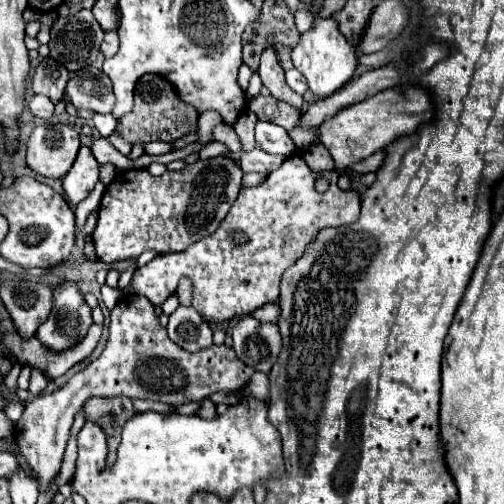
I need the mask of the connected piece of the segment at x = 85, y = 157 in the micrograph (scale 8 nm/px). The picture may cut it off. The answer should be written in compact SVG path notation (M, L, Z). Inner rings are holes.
M81 145L73 167L67 171L67 175L61 177L65 197L69 197L67 201L73 207L77 207L89 195L89 191L95 187L97 181L99 181L99 163L91 155L89 147Z

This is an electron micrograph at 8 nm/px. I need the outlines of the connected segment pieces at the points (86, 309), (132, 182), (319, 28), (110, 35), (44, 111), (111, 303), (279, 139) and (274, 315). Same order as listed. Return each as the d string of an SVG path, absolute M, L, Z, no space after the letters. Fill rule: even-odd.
M67 281L53 291L51 315L35 335L47 349L61 353L79 343L91 325L91 307L85 303L79 287Z
M223 153L205 161L199 159L193 165L185 165L181 171L165 171L159 177L151 175L147 169L121 171L105 189L99 205L99 219L93 231L97 259L111 265L117 261L137 259L147 249L155 249L159 255L185 251L189 245L215 233L239 195L241 177L241 165L231 157L231 153Z
M317 19L313 23L313 27L301 35L297 47L293 47L291 61L293 61L295 69L305 75L309 91L313 91L317 97L333 95L337 89L341 89L353 77L355 67L357 67L355 49L339 33L337 23L333 19Z
M107 31L105 39L101 43L101 53L105 57L113 57L119 51L119 39L117 39L117 31Z
M33 95L27 103L27 107L31 109L31 113L39 119L49 119L53 113L53 103L49 99L45 99L43 95Z
M107 285L101 287L101 299L103 299L103 303L105 303L105 307L107 307L109 311L115 307L115 303L117 303L121 297L123 297L123 293L121 293L119 289L111 289L111 287L107 287Z
M257 121L255 139L261 145L261 149L267 151L267 153L289 157L293 153L293 149L295 149L295 143L289 137L289 133L283 127L271 125L267 121Z
M277 303L263 305L261 309L257 309L257 311L253 313L253 317L255 317L257 321L261 321L261 323L277 323L277 319L279 319L279 307L277 307Z

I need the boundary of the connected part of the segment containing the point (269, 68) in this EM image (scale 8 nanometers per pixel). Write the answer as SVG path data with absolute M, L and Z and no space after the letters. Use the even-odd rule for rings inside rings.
M267 49L263 55L261 55L261 65L257 69L263 85L271 91L271 95L275 95L277 101L283 101L283 103L289 103L293 105L295 109L301 109L303 105L303 97L297 95L295 91L291 91L283 79L283 69L275 57L275 51L273 49Z

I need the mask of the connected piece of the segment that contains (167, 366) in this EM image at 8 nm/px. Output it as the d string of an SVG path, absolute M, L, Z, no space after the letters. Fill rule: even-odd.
M125 295L111 311L109 337L103 353L83 371L75 373L61 389L25 403L25 411L15 423L15 439L21 455L27 459L39 481L39 491L47 491L59 473L73 419L87 399L129 397L183 405L203 401L215 391L241 391L251 375L253 369L241 363L235 351L227 345L211 345L199 353L181 349L167 337L167 329L159 323L149 299L141 295Z

